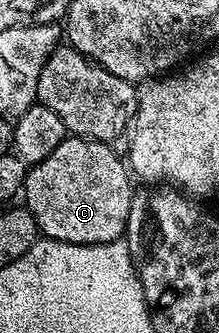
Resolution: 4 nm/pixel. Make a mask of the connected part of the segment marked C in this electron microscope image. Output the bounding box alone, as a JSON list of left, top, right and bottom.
[22,135,133,245]

